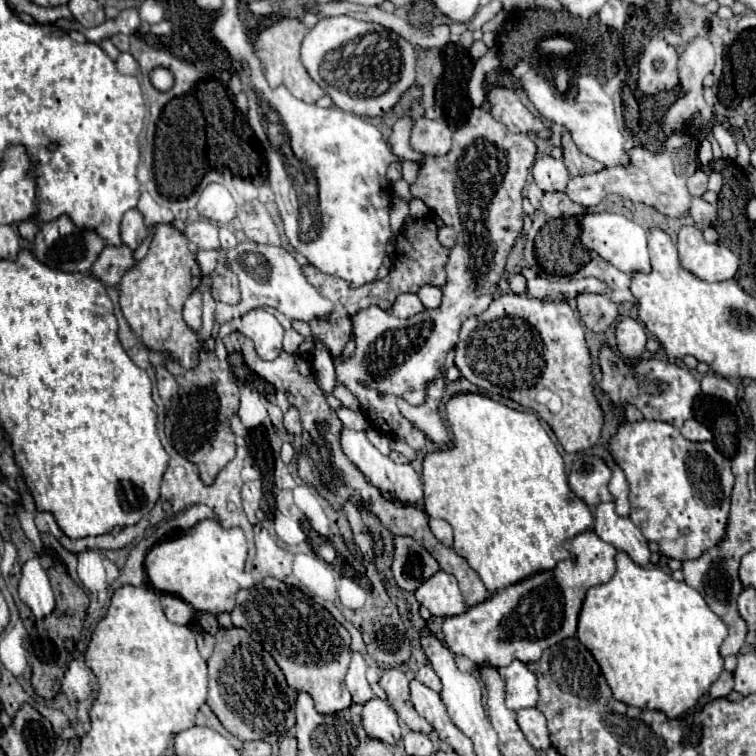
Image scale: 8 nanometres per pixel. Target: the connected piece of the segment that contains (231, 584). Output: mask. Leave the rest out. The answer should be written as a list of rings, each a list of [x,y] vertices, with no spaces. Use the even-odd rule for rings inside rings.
[[[200,520],[174,540],[154,544],[146,554],[146,574],[160,592],[180,596],[198,612],[232,612],[236,604],[238,576],[244,572],[248,544],[242,528],[224,528],[218,520]]]

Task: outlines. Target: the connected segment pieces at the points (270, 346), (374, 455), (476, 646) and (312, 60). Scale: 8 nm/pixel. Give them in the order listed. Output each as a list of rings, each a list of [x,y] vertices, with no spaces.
[[[254,308],[240,318],[238,330],[254,342],[254,348],[262,360],[274,360],[282,352],[284,328],[274,314],[264,308]]]
[[[350,428],[342,430],[342,450],[348,456],[348,460],[382,492],[392,494],[394,500],[402,502],[402,504],[414,504],[420,506],[422,504],[422,480],[420,476],[414,472],[414,468],[410,464],[394,464],[388,456],[382,456],[366,438],[366,432],[354,432]]]
[[[586,530],[568,542],[568,552],[574,556],[574,560],[562,560],[556,564],[556,568],[532,574],[532,576],[528,576],[504,590],[498,590],[490,600],[468,608],[464,614],[446,618],[442,630],[444,630],[444,638],[446,638],[448,648],[456,654],[468,656],[476,664],[490,662],[492,666],[502,668],[502,666],[508,666],[512,660],[534,662],[542,656],[542,652],[546,648],[574,636],[586,590],[608,582],[616,572],[616,564],[614,564],[616,548],[612,544],[600,540],[594,530]]]
[[[328,16],[320,18],[302,40],[302,64],[338,108],[358,116],[382,116],[412,86],[416,54],[408,40],[380,24]]]

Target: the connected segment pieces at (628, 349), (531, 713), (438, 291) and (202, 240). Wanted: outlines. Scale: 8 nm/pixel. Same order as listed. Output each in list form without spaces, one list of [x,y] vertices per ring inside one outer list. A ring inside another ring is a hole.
[[[624,318],[616,324],[616,340],[626,358],[636,358],[646,350],[644,326],[634,318]]]
[[[524,708],[518,712],[518,724],[524,732],[526,740],[536,750],[548,750],[550,748],[550,732],[546,728],[546,718],[538,708]]]
[[[424,286],[418,290],[418,296],[426,308],[438,308],[442,302],[442,288],[438,286]]]
[[[196,220],[186,226],[184,234],[200,248],[200,250],[218,250],[220,240],[218,240],[218,226],[214,226],[208,220]]]

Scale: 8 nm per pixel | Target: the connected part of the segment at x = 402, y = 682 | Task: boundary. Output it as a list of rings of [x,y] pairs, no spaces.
[[[398,668],[386,670],[380,678],[380,686],[386,692],[390,706],[398,712],[398,718],[402,720],[404,726],[408,726],[414,732],[424,732],[424,734],[432,732],[432,726],[416,712],[416,708],[410,702],[406,672],[402,672]]]

